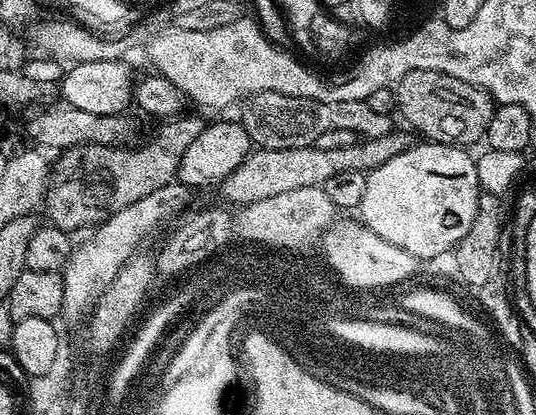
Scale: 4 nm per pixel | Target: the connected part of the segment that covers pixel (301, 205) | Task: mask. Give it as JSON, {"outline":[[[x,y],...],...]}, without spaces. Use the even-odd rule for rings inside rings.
{"outline":[[[303,186],[303,190],[287,190],[284,194],[265,198],[263,202],[246,204],[238,212],[241,212],[235,216],[238,234],[253,244],[266,244],[269,247],[266,249],[269,250],[308,248],[313,237],[323,235],[334,227],[335,209],[331,198],[327,198],[324,187]]]}

